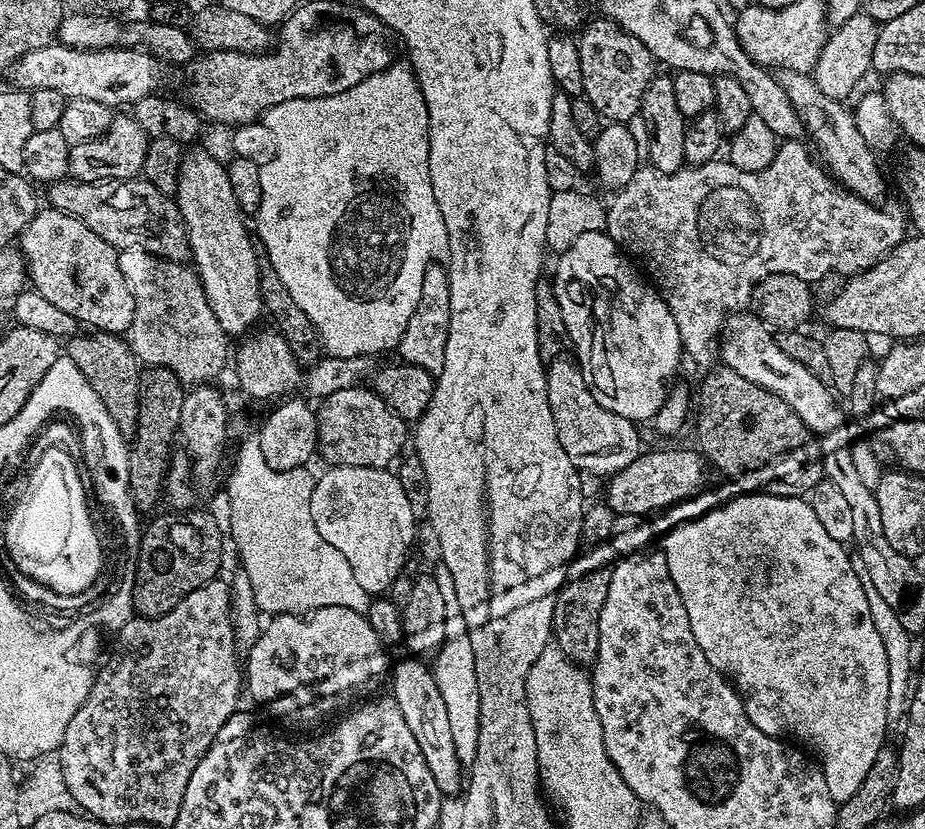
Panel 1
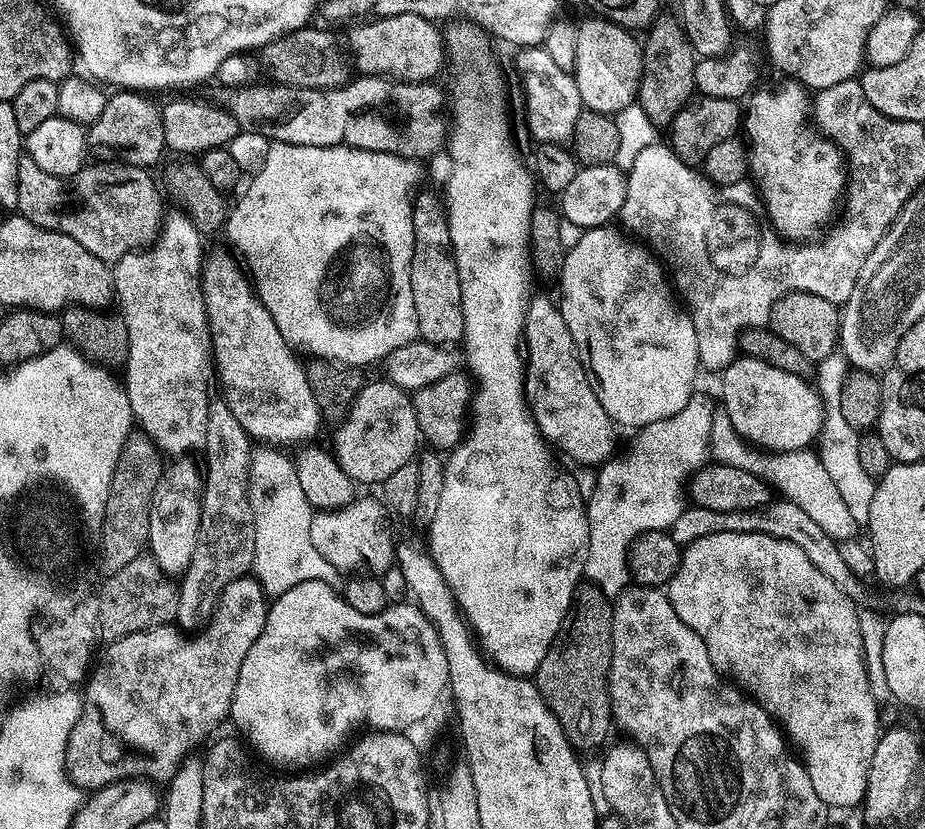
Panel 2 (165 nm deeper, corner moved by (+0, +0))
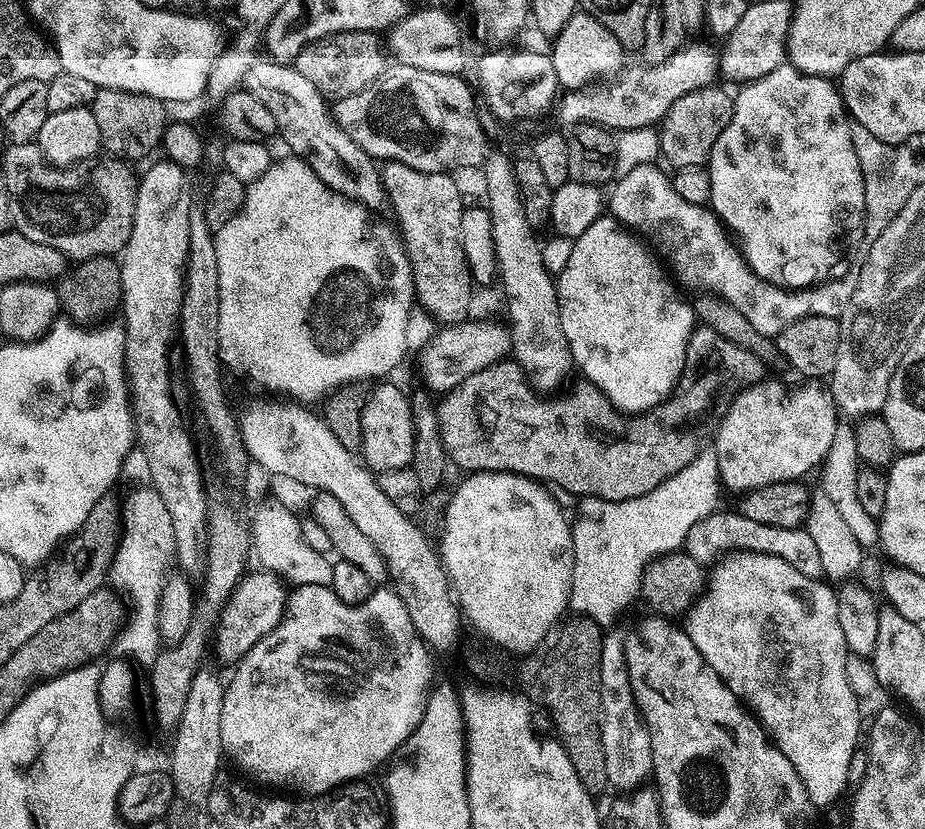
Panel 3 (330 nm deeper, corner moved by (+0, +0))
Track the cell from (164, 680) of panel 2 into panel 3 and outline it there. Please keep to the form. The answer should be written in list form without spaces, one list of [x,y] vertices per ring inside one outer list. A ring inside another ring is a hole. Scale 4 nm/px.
[[[249,571],[236,585],[232,595],[224,601],[220,612],[220,626],[216,632],[216,648],[224,660],[239,662],[284,616],[288,606],[289,589],[275,572]],[[252,572],[252,573],[251,573]]]

